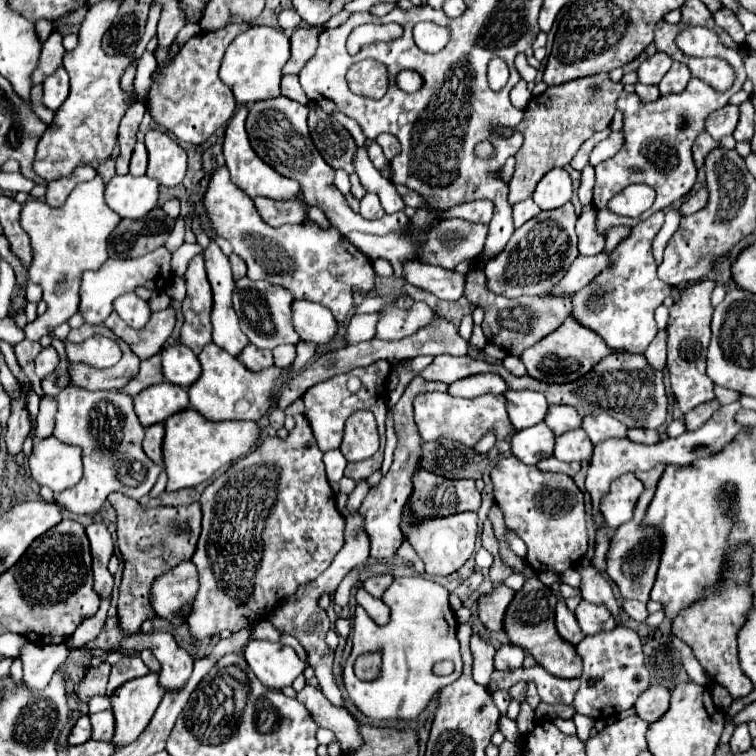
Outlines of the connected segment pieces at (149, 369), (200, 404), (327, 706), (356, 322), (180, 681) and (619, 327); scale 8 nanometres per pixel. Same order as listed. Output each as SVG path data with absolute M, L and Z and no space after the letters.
M155 354L155 356L141 362L139 374L133 378L133 382L129 382L121 390L125 390L125 394L129 394L129 396L137 396L141 390L145 390L157 382L163 382L163 380L165 378L161 372L161 354Z
M311 342L297 344L297 358L287 368L265 368L259 372L247 370L235 356L221 350L217 344L207 344L199 354L199 362L203 366L201 378L189 386L189 400L195 410L205 414L209 420L261 420L273 406L273 388L275 380L285 372L301 372L313 358L315 348Z
M307 684L297 694L297 700L313 714L315 722L319 722L321 728L329 728L335 732L343 754L357 752L365 744L355 718L345 708L331 704L319 688Z
M359 314L359 316L353 316L351 322L349 322L349 330L347 330L349 344L361 342L361 340L371 340L379 320L381 320L379 314Z
M153 632L153 634L139 634L129 636L119 644L123 649L136 649L142 651L149 649L161 664L161 680L159 686L165 692L179 692L191 672L193 672L193 658L189 652L177 646L175 638L165 632Z
M655 212L645 222L631 228L629 238L621 240L609 256L609 266L595 276L583 290L573 294L571 316L585 328L599 334L615 350L643 354L657 334L653 312L671 294L671 286L657 278L657 262L653 258L653 238L663 226L665 214Z

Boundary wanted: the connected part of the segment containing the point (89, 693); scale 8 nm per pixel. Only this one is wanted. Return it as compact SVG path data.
M101 662L97 666L91 666L91 670L83 678L83 682L77 684L77 694L79 694L81 702L89 702L95 694L105 694L109 672L111 672L109 662Z

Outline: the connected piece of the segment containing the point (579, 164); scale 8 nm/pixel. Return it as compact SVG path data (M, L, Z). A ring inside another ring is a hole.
M605 128L605 130L597 132L597 134L593 134L587 142L583 142L583 146L579 148L579 152L577 152L575 158L571 160L571 166L573 166L575 170L583 170L583 168L587 166L587 162L589 162L589 154L591 154L591 150L593 150L601 140L605 140L609 134L611 134L611 128Z

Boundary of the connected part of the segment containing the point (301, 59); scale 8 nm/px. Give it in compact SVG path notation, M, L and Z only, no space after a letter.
M299 26L291 34L291 58L283 66L283 74L299 74L305 62L317 48L317 38L323 32L323 26Z

